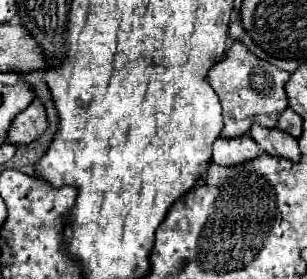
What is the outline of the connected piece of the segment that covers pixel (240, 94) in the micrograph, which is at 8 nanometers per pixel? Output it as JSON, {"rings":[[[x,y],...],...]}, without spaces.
{"rings":[[[234,44],[228,50],[226,60],[218,62],[208,74],[208,84],[214,88],[222,104],[222,114],[224,114],[222,136],[238,138],[246,134],[252,124],[274,128],[280,114],[288,108],[288,98],[284,92],[288,78],[290,78],[288,72],[278,70],[266,60],[258,60],[244,46]]]}

